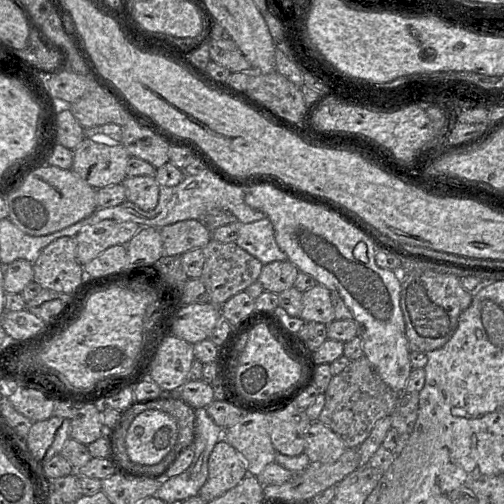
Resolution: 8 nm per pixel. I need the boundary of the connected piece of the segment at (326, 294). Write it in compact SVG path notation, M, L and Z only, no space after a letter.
M316 284L303 292L300 317L305 322L319 322L326 325L336 320L331 302L331 291L321 284Z

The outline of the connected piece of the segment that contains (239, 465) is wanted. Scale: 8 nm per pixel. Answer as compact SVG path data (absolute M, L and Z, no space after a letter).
M220 439L209 457L208 479L199 496L210 502L237 486L247 475L246 463L239 453Z

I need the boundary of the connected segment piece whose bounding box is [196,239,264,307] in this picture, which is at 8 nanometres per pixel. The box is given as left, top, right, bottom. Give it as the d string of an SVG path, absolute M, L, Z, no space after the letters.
M214 239L203 247L204 266L200 279L210 297L210 303L221 307L229 298L244 291L252 283L258 281L263 264L254 256L239 247L236 242L221 243Z

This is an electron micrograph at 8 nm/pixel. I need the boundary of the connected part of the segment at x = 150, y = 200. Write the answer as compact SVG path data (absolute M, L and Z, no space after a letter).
M126 177L121 183L125 189L126 200L134 203L144 211L152 211L159 200L160 185L155 177Z

